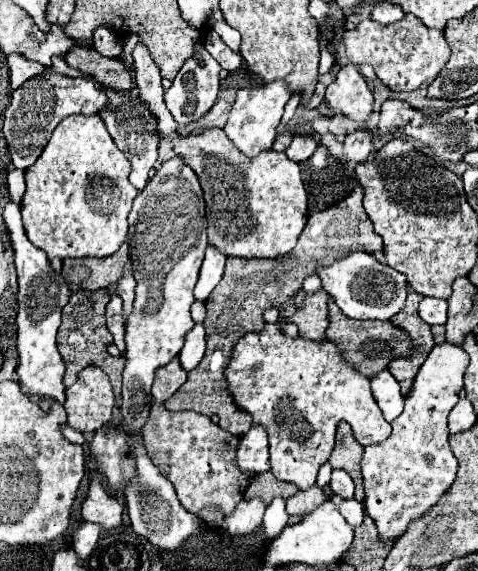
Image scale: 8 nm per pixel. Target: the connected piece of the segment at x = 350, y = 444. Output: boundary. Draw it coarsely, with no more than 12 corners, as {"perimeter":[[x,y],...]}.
{"perimeter":[[341,421],[329,457],[333,469],[343,469],[355,481],[355,499],[363,503],[363,447],[351,425]]}

